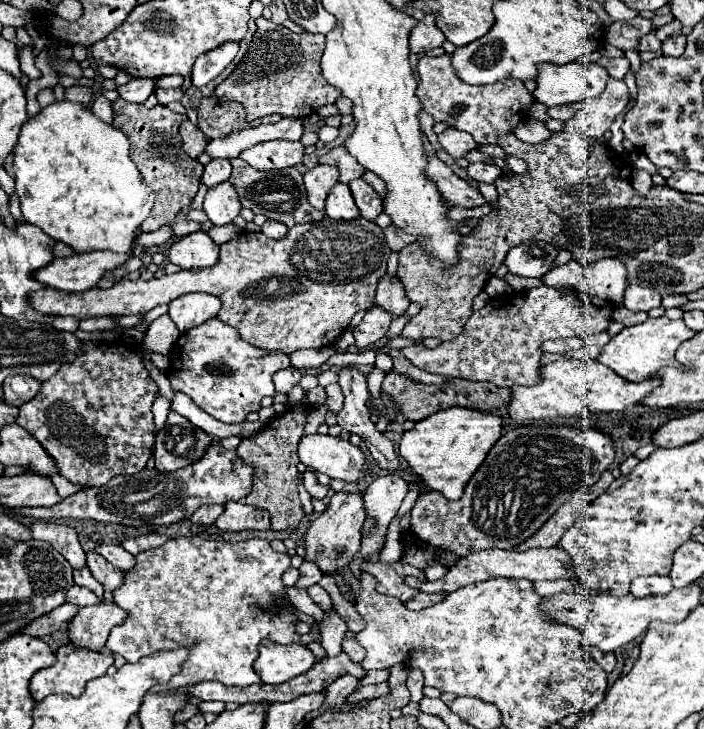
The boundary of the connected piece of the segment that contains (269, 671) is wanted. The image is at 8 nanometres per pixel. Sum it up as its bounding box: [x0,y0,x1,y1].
[255,640,315,684]

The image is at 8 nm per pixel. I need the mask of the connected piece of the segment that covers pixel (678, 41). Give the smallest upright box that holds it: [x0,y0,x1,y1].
[663,36,685,56]

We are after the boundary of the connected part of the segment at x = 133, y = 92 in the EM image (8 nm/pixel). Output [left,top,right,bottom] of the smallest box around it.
[117,78,155,102]

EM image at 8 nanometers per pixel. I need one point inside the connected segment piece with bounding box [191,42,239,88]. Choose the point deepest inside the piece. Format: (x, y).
(211, 64)

